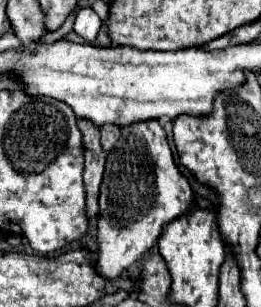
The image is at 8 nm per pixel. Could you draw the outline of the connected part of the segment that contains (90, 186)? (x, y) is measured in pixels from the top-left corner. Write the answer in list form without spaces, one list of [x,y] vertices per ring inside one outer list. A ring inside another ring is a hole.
[[[77,121],[77,127],[83,135],[83,149],[85,149],[85,165],[83,165],[83,185],[85,185],[85,201],[87,201],[87,217],[97,215],[97,197],[99,185],[105,169],[105,151],[99,143],[99,129],[91,127],[91,123]]]

